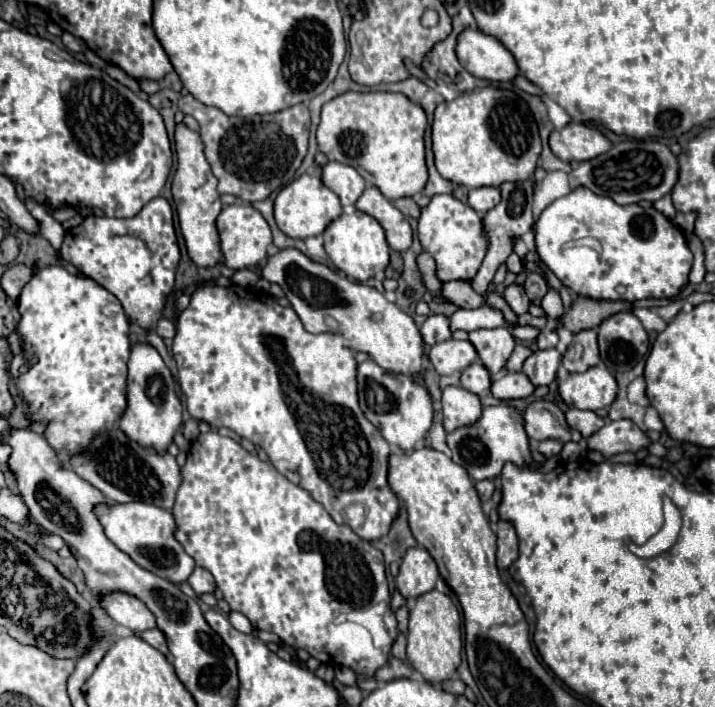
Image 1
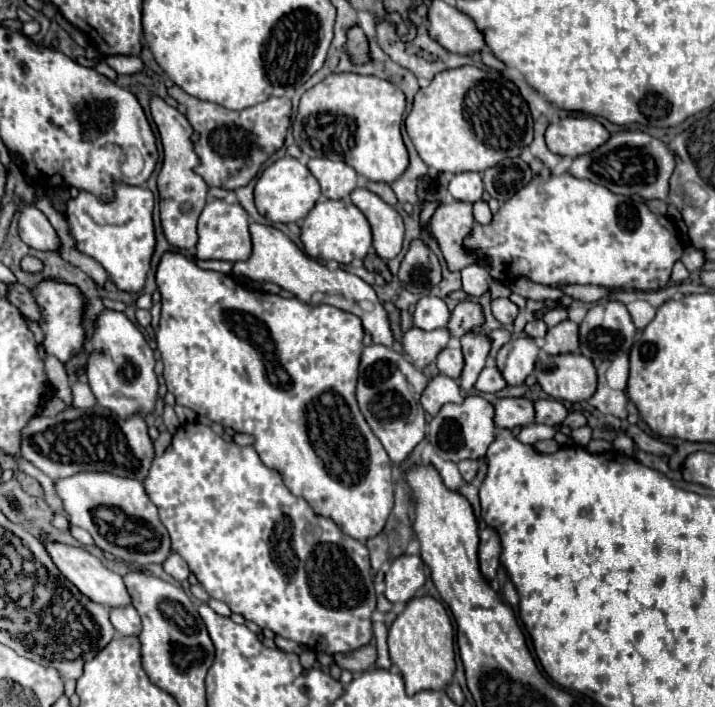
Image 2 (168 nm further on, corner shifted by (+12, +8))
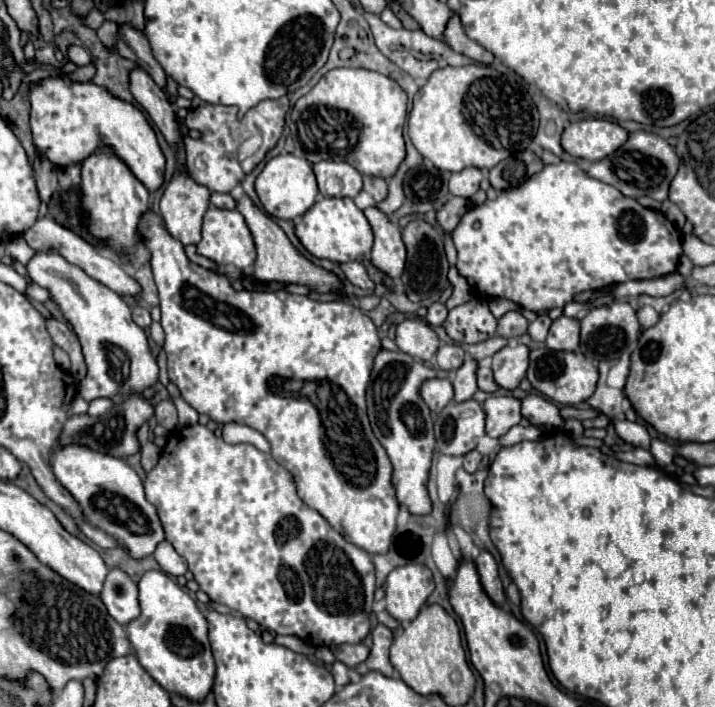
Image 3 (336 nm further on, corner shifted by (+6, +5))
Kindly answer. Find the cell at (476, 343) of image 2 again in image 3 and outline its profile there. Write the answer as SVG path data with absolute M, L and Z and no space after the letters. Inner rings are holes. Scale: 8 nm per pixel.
M470 360L470 362L464 362L462 368L456 370L456 376L452 380L452 386L454 386L454 402L464 402L464 400L470 400L472 394L478 390L478 384L476 384L476 362Z

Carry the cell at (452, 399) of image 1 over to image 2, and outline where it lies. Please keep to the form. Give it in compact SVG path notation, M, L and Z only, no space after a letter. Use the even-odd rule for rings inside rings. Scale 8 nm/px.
M436 375L428 383L426 391L422 393L422 407L432 417L436 417L436 413L440 411L440 407L444 403L460 403L460 401L464 401L464 397L462 397L458 381L446 377L446 375Z

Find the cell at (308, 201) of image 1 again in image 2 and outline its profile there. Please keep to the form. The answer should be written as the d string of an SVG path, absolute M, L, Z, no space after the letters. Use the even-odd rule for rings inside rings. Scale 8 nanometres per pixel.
M290 155L272 163L262 173L262 177L256 181L256 187L254 187L258 213L274 223L300 223L300 221L304 221L304 217L310 213L310 209L320 199L320 195L322 195L320 185L314 179L314 175L308 171L308 167L302 161L298 161Z

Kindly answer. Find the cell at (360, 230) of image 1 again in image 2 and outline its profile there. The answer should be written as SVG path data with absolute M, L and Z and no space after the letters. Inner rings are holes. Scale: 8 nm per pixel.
M348 197L338 201L320 199L304 219L300 229L302 229L300 239L304 243L304 249L314 259L324 259L324 261L334 259L340 265L348 265L354 259L364 259L368 255L368 249L372 247L370 223Z

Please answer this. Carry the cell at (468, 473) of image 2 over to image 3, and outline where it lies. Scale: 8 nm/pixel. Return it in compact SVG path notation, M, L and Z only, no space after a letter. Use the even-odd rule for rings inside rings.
M474 450L474 452L468 452L462 460L464 460L462 466L464 466L466 472L476 472L476 470L478 470L478 464L480 464L480 460L482 460L482 456L480 456L478 450Z

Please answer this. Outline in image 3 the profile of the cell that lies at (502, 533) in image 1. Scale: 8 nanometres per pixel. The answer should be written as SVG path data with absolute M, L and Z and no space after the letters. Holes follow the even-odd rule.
M482 550L480 556L474 560L474 564L476 564L476 570L478 570L478 576L480 576L480 582L482 582L484 592L488 594L488 598L496 606L502 608L506 604L506 596L504 596L502 582L498 582L498 566L496 566L496 560L492 558L492 554L488 550Z

